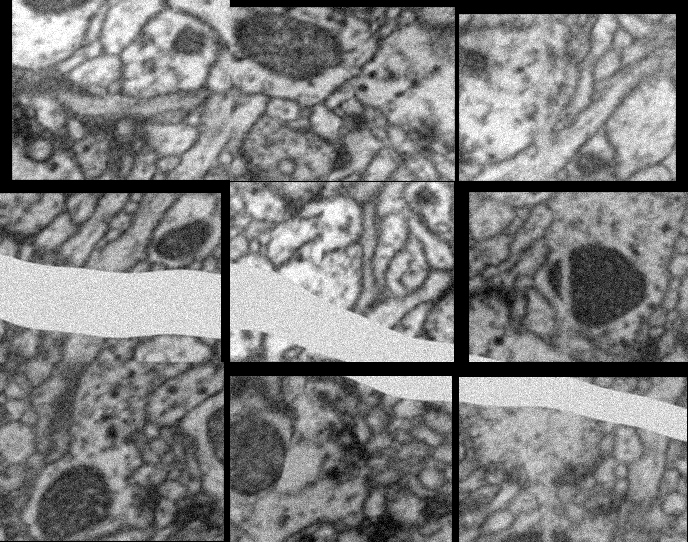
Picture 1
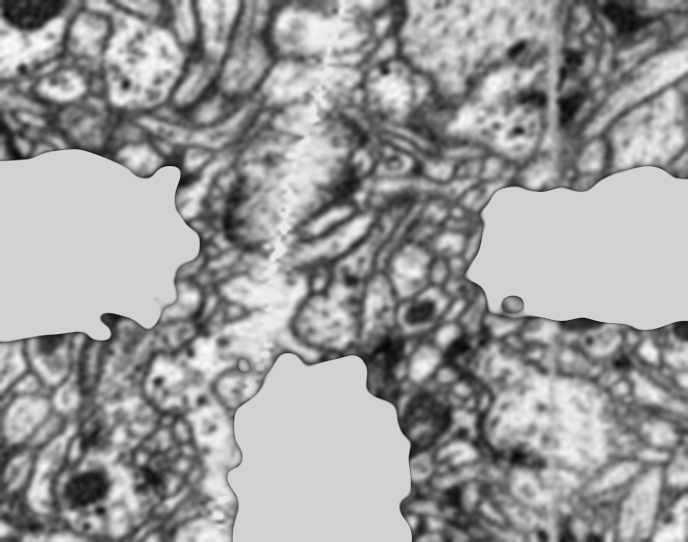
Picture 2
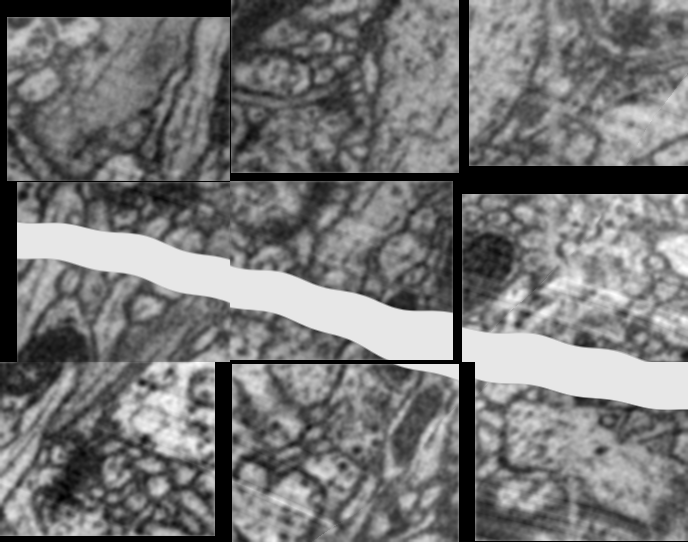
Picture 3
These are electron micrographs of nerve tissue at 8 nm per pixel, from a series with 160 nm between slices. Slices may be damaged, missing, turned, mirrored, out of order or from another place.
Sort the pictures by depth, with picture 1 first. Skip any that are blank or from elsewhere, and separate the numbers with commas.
1, 2, 3

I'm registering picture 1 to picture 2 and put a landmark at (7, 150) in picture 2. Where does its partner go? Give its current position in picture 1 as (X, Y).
(20, 143)

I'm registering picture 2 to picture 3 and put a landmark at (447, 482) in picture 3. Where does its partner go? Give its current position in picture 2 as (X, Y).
(444, 453)

